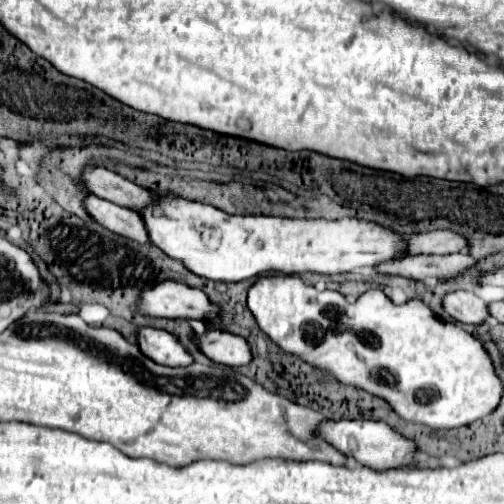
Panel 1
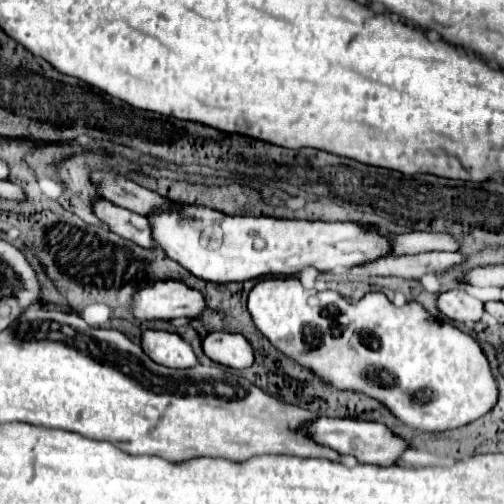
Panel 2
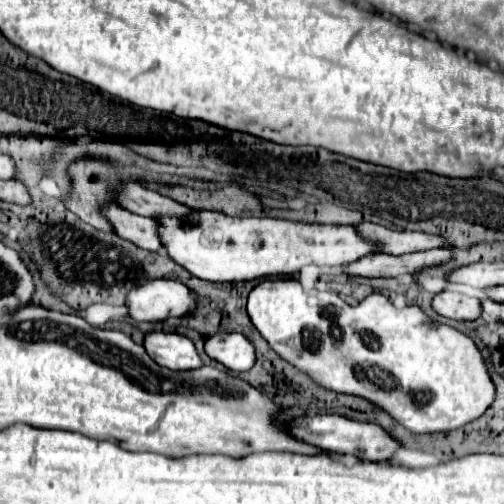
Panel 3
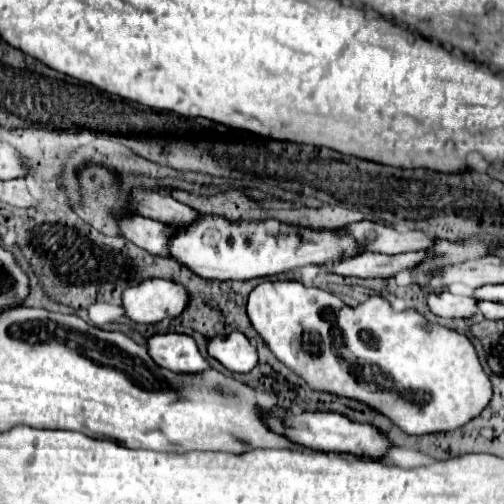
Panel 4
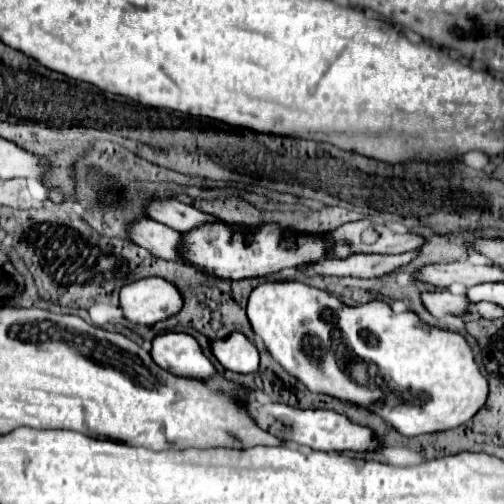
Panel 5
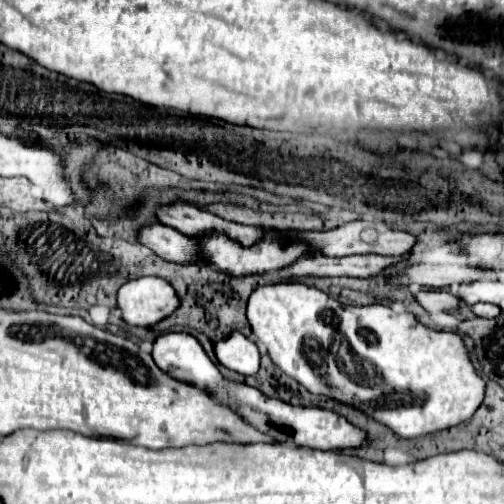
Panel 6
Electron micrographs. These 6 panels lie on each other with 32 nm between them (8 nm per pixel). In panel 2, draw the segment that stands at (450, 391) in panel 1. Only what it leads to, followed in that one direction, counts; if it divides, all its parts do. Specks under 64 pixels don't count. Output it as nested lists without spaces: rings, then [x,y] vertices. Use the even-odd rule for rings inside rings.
[[[296,275],[267,276],[250,290],[248,312],[256,328],[280,354],[338,390],[360,392],[380,400],[380,404],[412,430],[442,432],[466,426],[484,416],[498,400],[496,380],[478,342],[456,326],[434,320],[416,302],[396,308],[382,292],[370,292],[356,304],[348,304],[332,290],[304,290]]]

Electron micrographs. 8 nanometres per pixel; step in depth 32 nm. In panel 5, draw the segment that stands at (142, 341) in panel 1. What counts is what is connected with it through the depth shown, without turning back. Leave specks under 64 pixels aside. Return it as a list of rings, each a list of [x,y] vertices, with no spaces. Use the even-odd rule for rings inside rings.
[[[160,334],[152,340],[152,360],[180,378],[192,378],[200,382],[214,380],[218,376],[212,362],[204,356],[200,344],[190,334]]]

